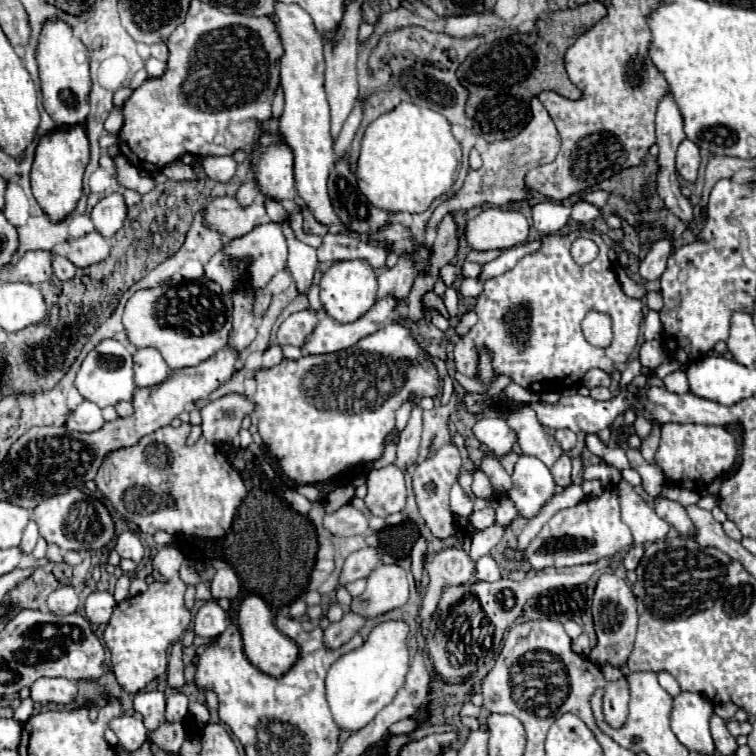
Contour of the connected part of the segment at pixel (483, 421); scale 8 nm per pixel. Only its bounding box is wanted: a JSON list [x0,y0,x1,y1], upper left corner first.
[474,414,516,458]

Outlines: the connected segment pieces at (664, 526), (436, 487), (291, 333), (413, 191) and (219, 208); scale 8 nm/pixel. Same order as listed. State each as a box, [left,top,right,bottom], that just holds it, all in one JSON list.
[[620,480,670,544],[412,444,462,538],[276,310,316,346],[356,102,460,212],[202,196,264,238]]

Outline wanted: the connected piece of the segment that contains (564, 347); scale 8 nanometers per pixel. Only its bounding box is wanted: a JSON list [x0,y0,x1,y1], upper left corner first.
[454,230,642,392]

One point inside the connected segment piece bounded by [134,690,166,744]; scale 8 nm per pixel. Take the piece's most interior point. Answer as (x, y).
(151, 705)

